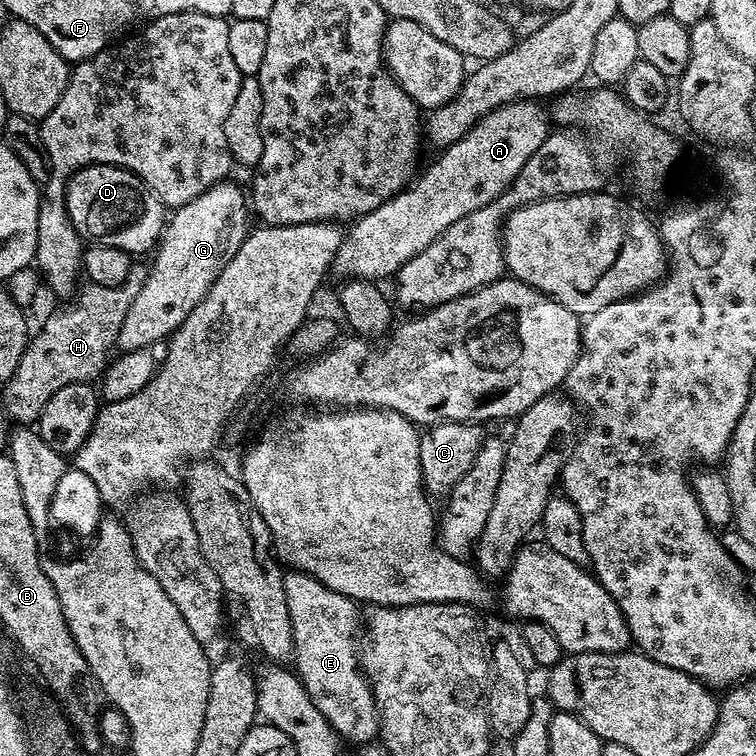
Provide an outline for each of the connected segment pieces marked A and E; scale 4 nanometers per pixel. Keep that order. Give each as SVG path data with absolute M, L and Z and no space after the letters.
M515 100L513 104L503 104L500 108L495 108L488 116L482 116L480 123L476 124L471 130L466 133L463 140L454 142L449 148L443 149L439 153L440 160L436 160L428 169L421 171L415 177L414 183L407 190L392 196L382 206L378 206L374 210L370 210L366 215L359 217L351 225L352 229L347 229L344 232L344 240L338 246L336 257L332 260L331 271L337 272L340 278L351 278L353 280L371 280L373 282L383 281L383 276L388 278L395 277L395 274L400 267L406 262L410 262L410 258L414 258L414 254L422 254L422 250L426 250L426 246L430 246L430 242L434 242L434 238L438 238L438 234L442 234L442 230L446 230L454 222L458 222L458 218L466 218L466 214L474 214L474 210L482 210L482 206L486 206L490 202L494 202L505 190L514 182L514 178L518 178L518 170L522 170L522 166L526 166L526 162L530 162L530 154L534 154L534 150L538 150L538 146L542 146L542 142L550 135L550 116L543 108L543 103L536 100Z
M289 571L284 577L284 589L286 590L286 606L290 614L290 626L292 627L292 658L294 672L299 676L310 702L324 715L326 722L330 724L341 741L348 740L355 746L363 746L373 743L380 731L380 712L376 708L376 699L372 693L372 687L364 679L363 672L358 667L358 640L355 640L356 627L361 627L362 612L357 601L349 596L338 594L330 590L330 586L322 586L314 577L307 576L305 572Z

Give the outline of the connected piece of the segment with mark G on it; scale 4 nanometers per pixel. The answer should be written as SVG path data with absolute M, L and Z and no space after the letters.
M221 182L210 186L210 190L198 194L198 198L186 202L167 217L164 231L154 250L156 257L152 260L152 269L149 270L148 277L143 277L138 294L134 294L134 302L130 302L130 310L126 310L126 318L122 318L122 330L118 330L116 339L116 348L121 353L152 348L160 339L161 343L171 336L178 326L182 326L186 314L190 314L198 302L202 302L206 290L214 286L218 274L222 274L230 258L234 258L238 246L242 246L244 237L250 231L250 208L246 203L245 189L243 192L238 185L232 183Z

